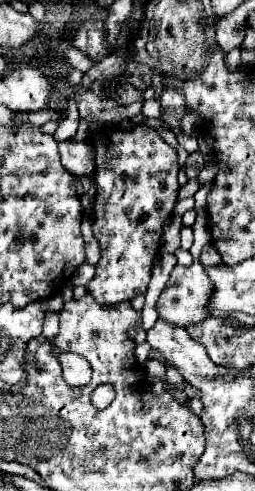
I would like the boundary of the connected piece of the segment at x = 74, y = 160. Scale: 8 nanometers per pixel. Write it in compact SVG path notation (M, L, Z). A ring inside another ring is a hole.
M59 142L61 164L75 176L91 176L95 170L95 150L91 142Z

